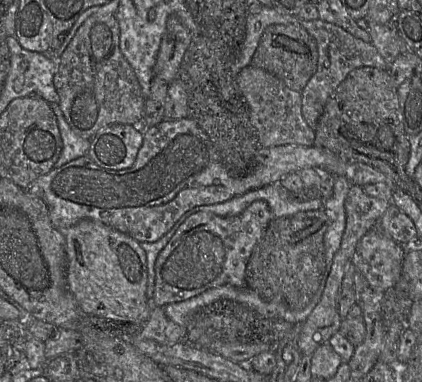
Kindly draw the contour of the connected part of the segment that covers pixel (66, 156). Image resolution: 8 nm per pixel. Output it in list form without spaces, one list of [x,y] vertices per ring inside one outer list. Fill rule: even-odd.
[[[50,103],[50,107],[56,116],[62,139],[62,151],[54,166],[60,168],[76,158],[88,155],[90,140],[79,136],[71,129],[57,103]]]

